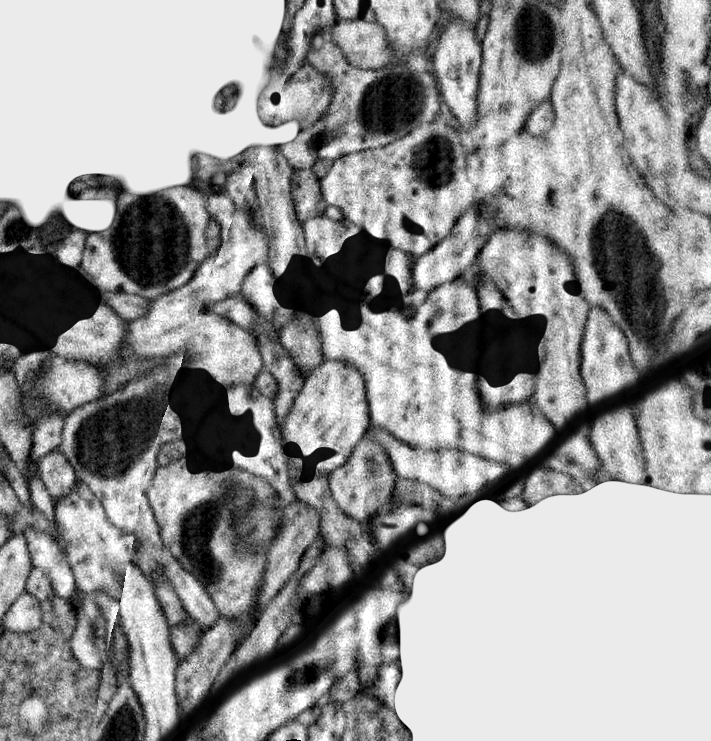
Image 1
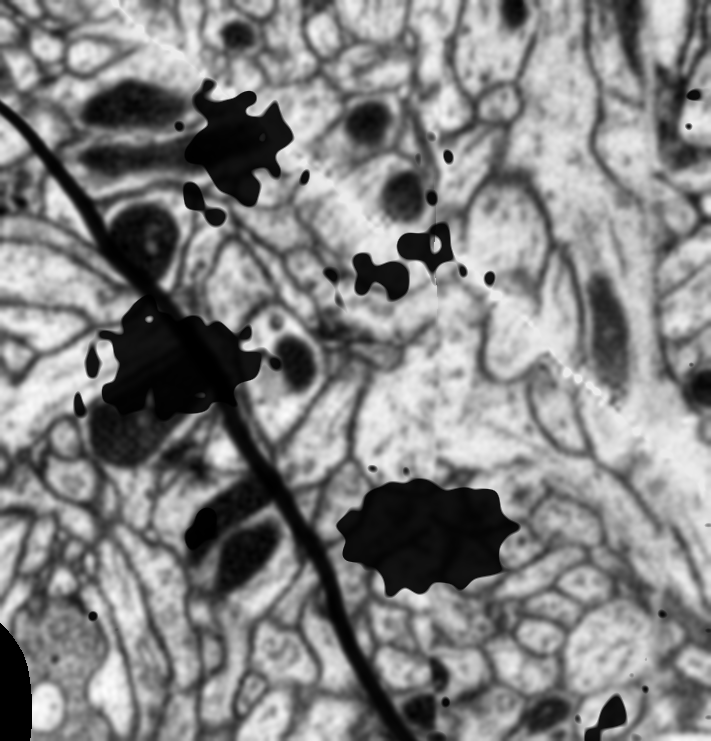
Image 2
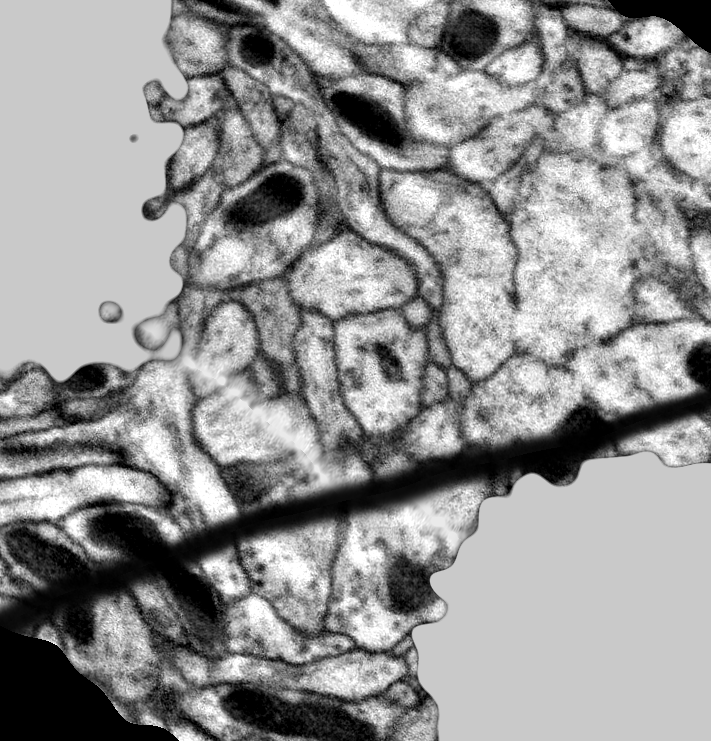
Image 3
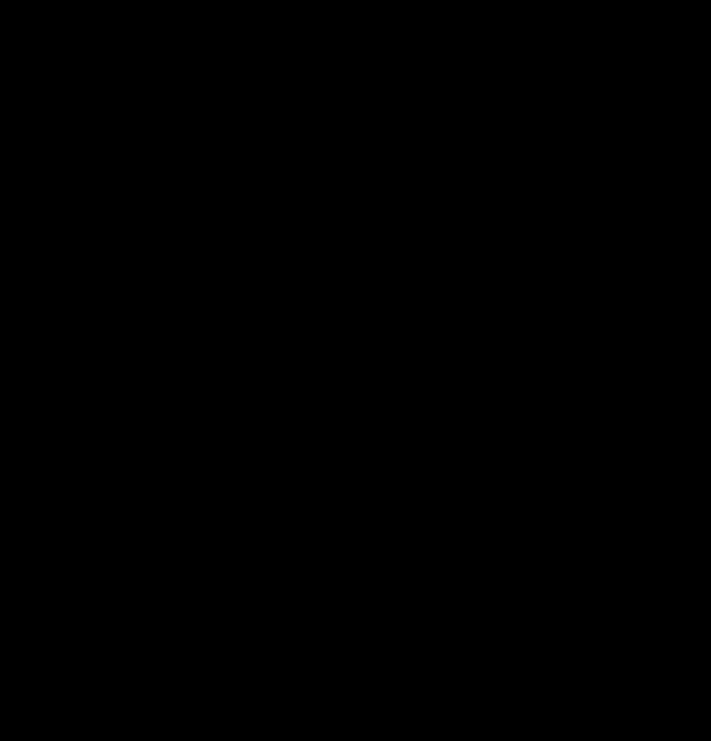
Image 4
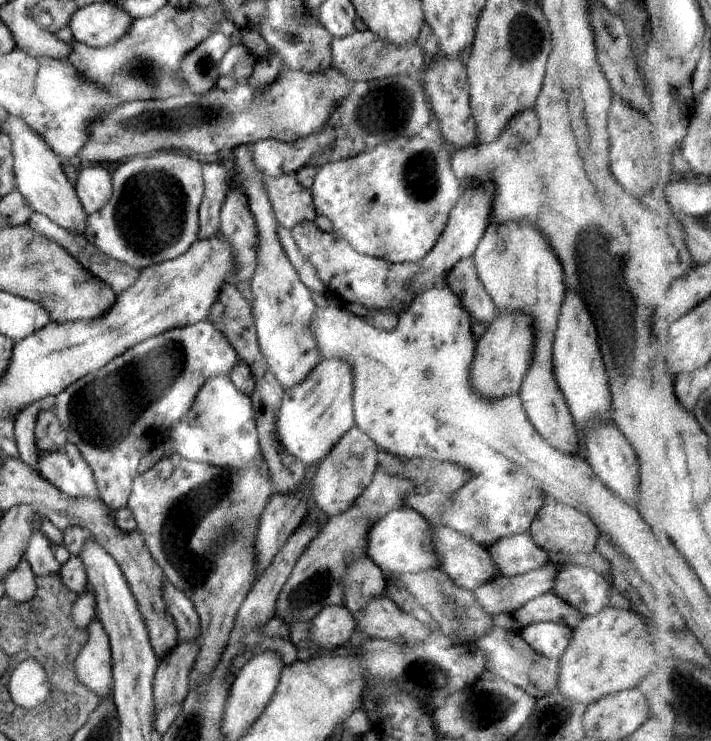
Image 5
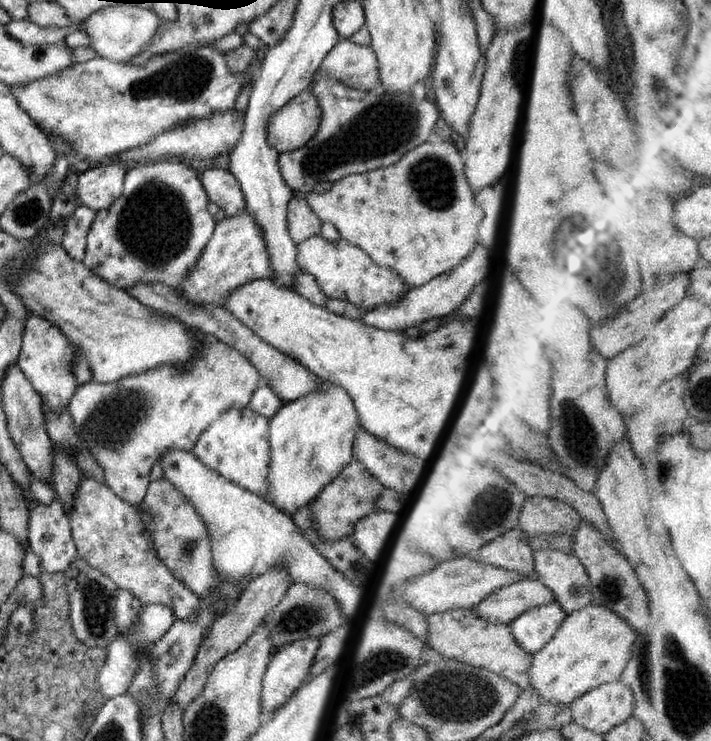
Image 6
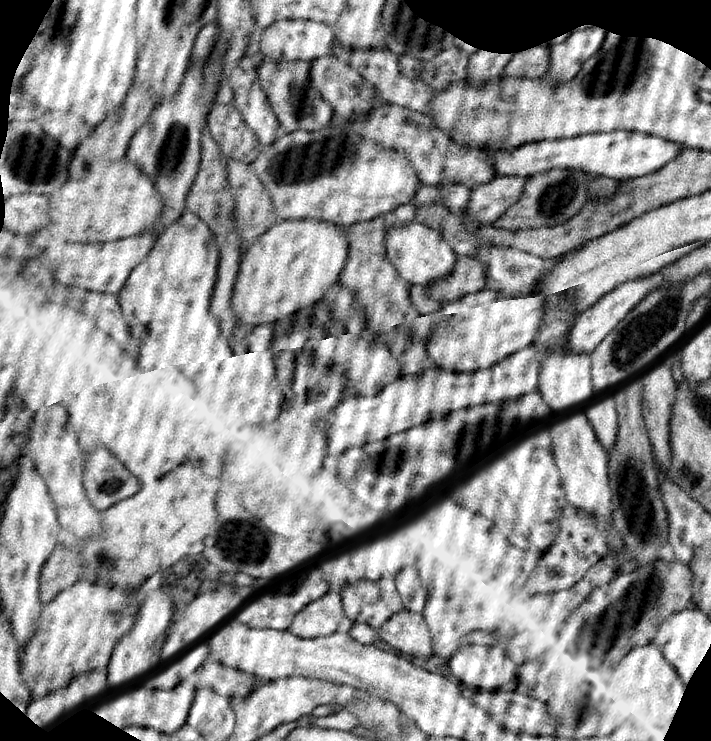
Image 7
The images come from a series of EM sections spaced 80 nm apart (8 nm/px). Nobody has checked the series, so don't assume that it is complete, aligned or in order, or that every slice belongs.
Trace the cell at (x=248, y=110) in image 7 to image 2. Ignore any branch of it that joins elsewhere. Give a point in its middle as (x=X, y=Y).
(x=583, y=581)

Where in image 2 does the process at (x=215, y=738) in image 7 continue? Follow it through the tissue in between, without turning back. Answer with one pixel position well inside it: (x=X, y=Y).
(x=322, y=32)

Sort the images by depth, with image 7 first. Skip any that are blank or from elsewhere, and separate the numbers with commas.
7, 3, 6, 1, 5, 2

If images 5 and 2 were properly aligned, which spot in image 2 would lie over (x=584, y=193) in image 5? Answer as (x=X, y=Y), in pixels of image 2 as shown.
(x=571, y=171)

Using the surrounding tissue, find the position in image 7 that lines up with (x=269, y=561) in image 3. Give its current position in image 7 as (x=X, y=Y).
(x=541, y=481)

